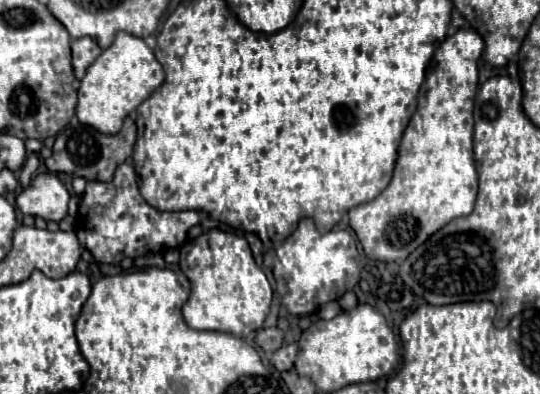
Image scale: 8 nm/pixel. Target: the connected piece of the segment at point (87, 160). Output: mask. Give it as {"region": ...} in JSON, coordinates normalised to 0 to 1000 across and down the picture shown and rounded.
{"region":[[[243,297],[231,302],[228,327],[220,332],[220,353],[209,343],[191,343],[165,317],[128,317],[106,343],[102,368],[98,368],[98,393],[83,409],[83,419],[98,439],[124,439],[135,449],[154,449],[157,459],[198,464],[209,454],[217,419],[243,398],[250,343],[254,343],[254,322]]]}

